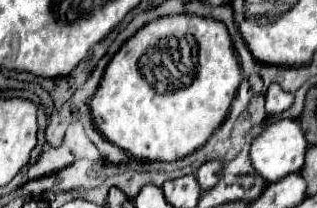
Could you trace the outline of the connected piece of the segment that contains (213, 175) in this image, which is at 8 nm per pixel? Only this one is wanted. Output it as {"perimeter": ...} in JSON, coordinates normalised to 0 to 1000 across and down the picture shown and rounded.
{"perimeter":[[[659,774],[659,784],[647,784],[647,793],[634,793],[634,803],[621,813],[615,861],[621,861],[634,918],[659,918],[659,909],[672,909],[672,899],[685,889],[697,803],[703,803],[703,793],[697,793],[691,774]]]}

